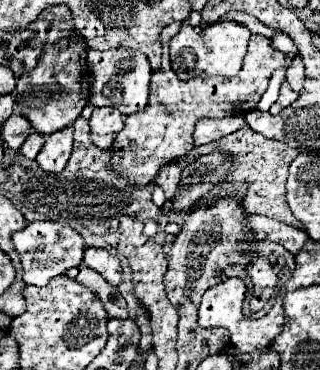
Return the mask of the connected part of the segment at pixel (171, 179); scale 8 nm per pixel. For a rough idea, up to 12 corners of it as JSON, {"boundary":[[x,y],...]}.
{"boundary":[[176,161],[160,167],[156,183],[164,189],[168,201],[174,197],[180,181]]}

